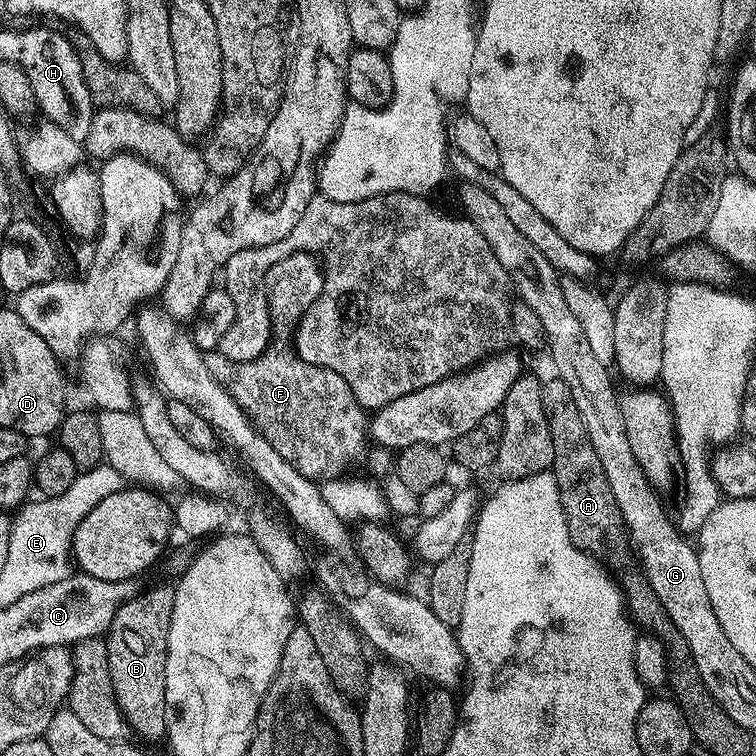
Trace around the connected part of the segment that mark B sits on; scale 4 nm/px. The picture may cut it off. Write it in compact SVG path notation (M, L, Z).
M160 588L137 594L118 610L106 633L108 669L125 725L140 736L156 740L166 733L166 658L174 602Z

